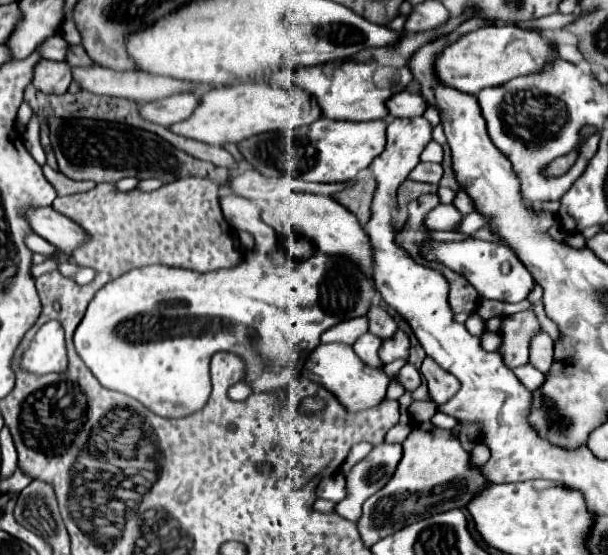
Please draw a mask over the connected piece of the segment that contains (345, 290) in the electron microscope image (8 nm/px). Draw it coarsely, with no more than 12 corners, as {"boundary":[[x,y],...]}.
{"boundary":[[344,255],[148,265],[96,293],[74,347],[156,415],[208,401],[213,351],[298,367],[366,315]]}

